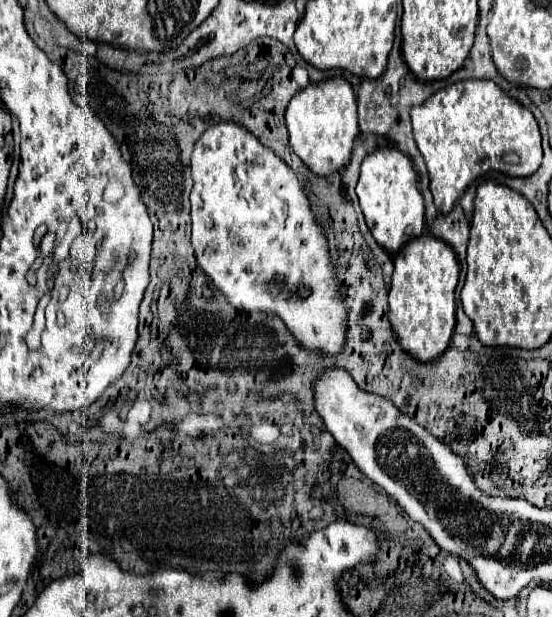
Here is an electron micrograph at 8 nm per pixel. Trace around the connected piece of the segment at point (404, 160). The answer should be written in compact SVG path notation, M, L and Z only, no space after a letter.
M395 146L377 148L365 156L357 182L357 196L373 238L387 252L395 254L405 242L423 234L425 212L423 196L417 186L417 172L413 170L409 156L405 156Z

